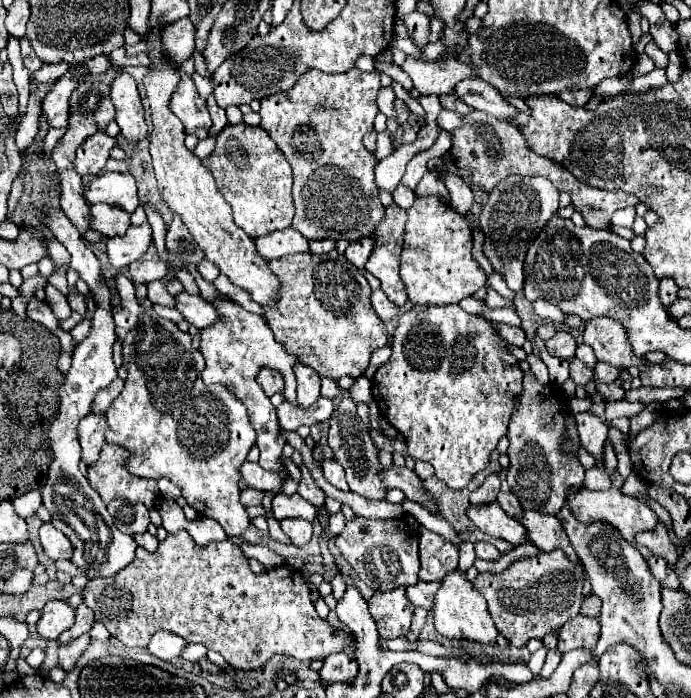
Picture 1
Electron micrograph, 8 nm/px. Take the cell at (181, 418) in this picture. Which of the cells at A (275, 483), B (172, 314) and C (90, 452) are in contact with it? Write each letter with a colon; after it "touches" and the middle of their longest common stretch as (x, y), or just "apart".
A: touches (240, 471)
B: touches (163, 317)
C: touches (105, 426)

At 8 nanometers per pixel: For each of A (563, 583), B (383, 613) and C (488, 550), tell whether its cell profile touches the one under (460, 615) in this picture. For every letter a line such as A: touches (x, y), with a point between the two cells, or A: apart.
A: touches (486, 606)
B: apart
C: apart

